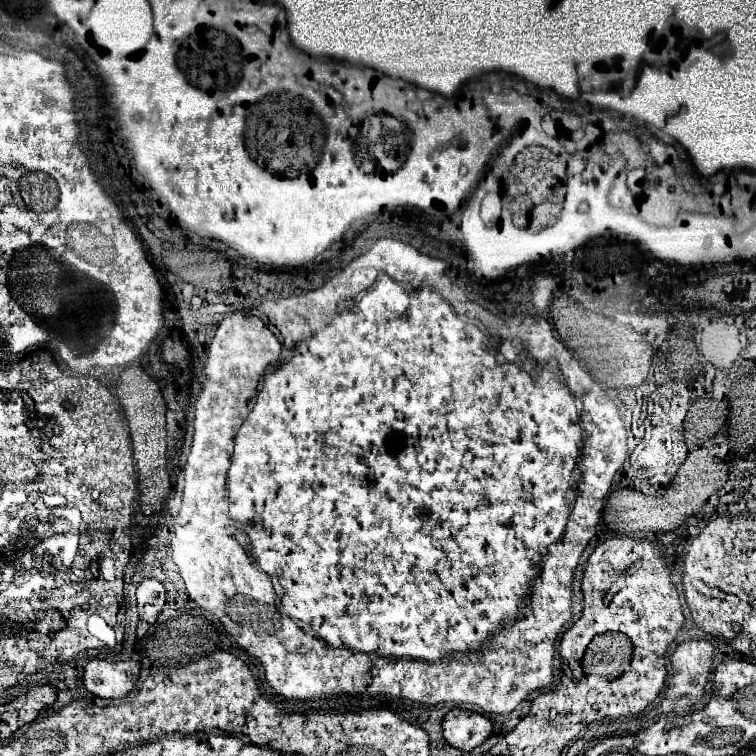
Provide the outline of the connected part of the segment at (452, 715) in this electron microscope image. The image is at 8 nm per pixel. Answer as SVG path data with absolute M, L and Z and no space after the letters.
M456 708L444 716L442 728L450 746L472 752L490 738L494 724L484 714Z

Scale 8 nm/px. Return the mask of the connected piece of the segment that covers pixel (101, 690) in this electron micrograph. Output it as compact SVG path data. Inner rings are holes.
M92 660L84 668L84 686L100 698L122 698L134 688L138 672L128 662Z

